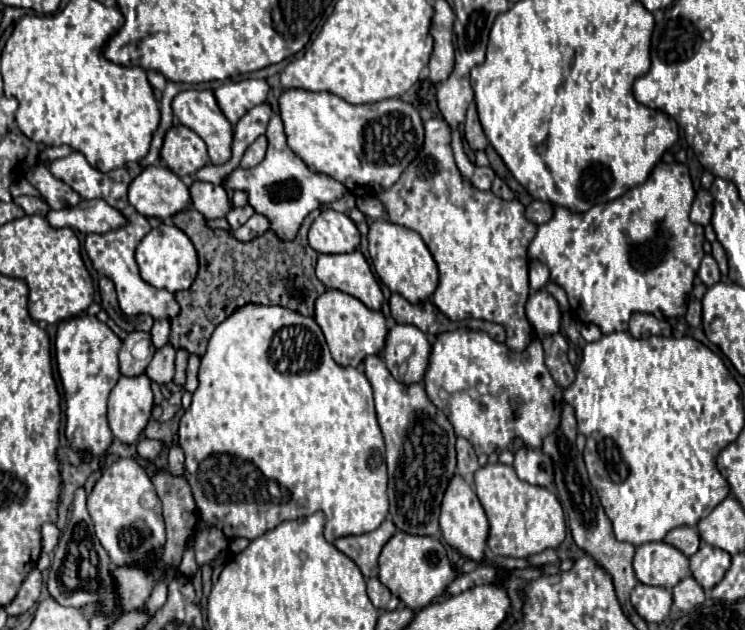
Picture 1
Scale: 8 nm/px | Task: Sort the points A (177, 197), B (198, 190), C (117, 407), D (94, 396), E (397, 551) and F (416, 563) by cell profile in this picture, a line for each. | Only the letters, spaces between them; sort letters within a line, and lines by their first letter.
A
B
C
D
E F

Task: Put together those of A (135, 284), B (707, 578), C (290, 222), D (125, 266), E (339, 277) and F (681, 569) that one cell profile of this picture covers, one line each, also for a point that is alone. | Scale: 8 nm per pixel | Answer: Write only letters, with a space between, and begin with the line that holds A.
A D
B
C
E
F

